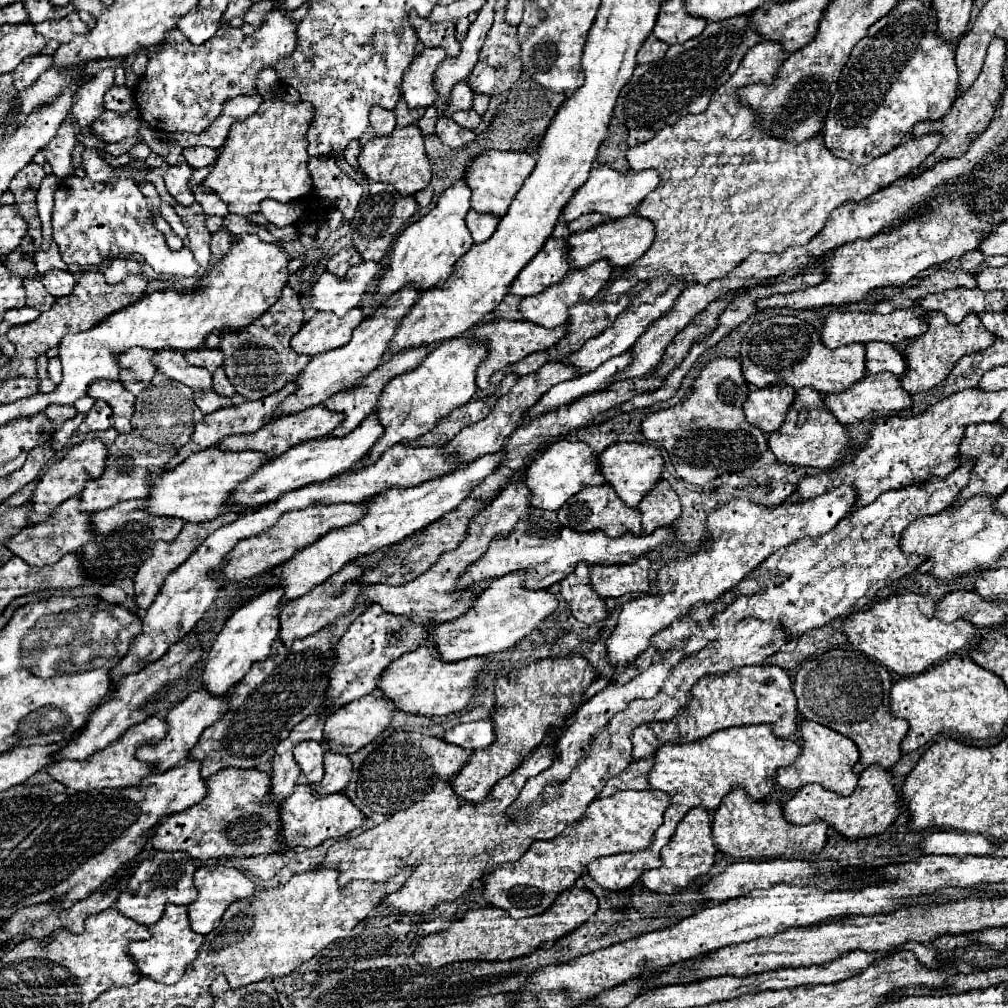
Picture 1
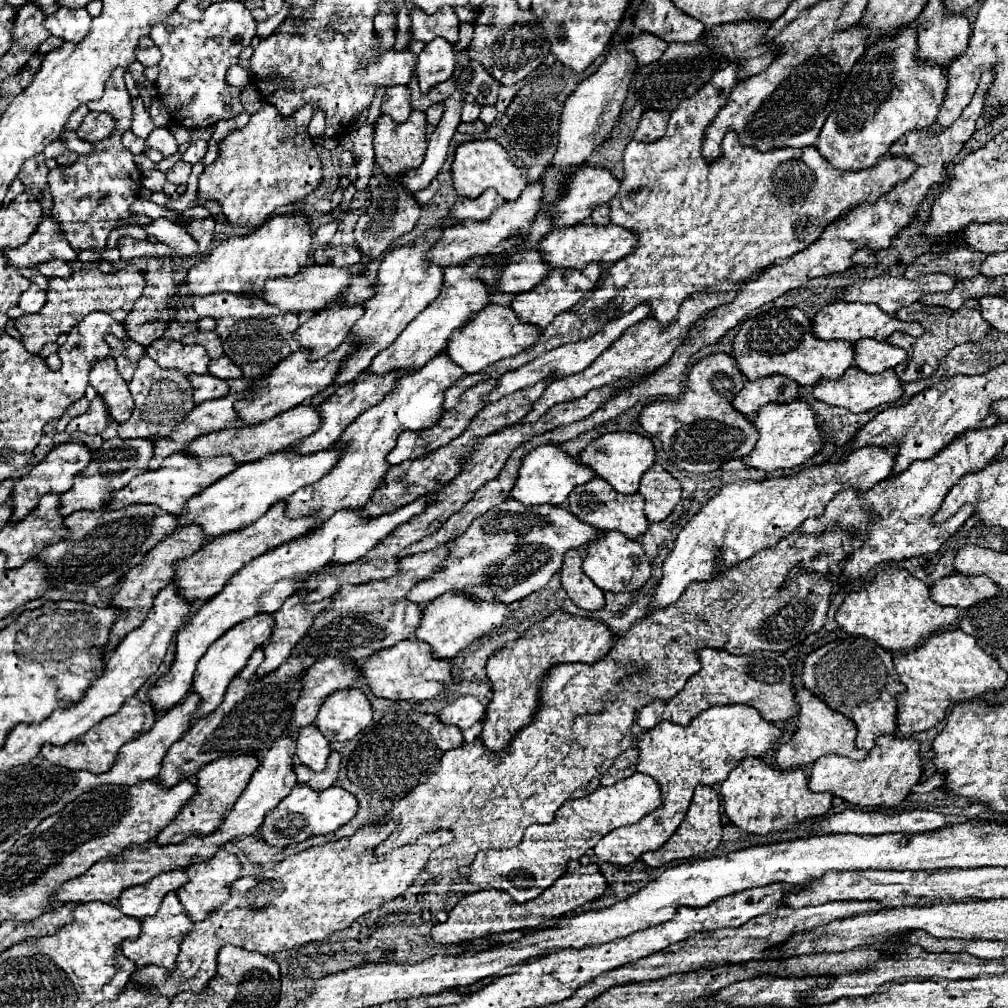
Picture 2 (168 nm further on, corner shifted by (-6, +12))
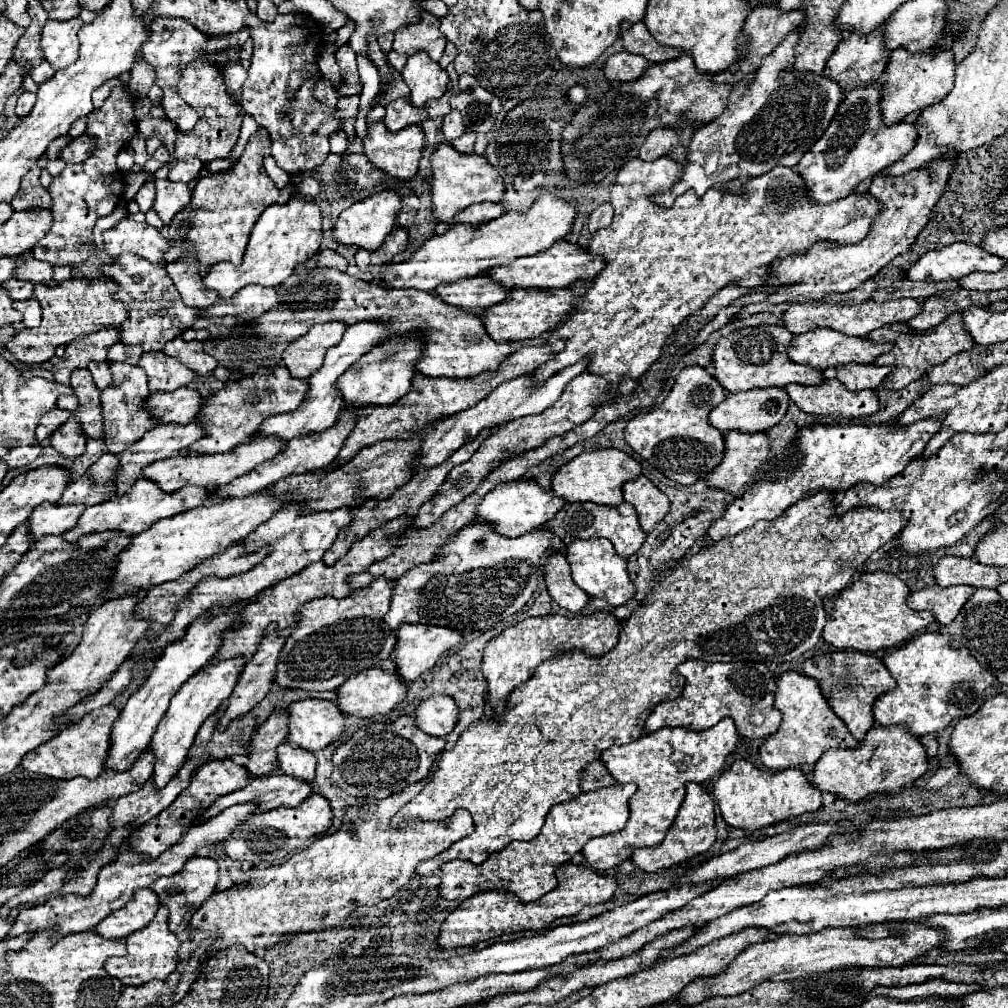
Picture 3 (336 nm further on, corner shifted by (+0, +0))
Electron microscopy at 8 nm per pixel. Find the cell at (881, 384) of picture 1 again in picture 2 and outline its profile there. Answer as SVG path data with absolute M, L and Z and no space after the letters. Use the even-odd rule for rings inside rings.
M848 367L844 371L844 375L840 379L822 379L812 387L812 395L814 399L828 403L828 405L836 405L836 407L846 407L852 413L862 413L862 411L870 411L878 405L884 403L894 403L902 397L902 383L898 381L894 369L876 373L876 375L868 375L868 373L860 373L858 369Z

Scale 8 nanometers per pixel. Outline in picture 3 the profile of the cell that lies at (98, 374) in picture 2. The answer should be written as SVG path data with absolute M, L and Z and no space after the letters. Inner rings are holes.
M76 369L70 377L70 385L76 391L80 401L80 409L76 411L76 419L82 423L82 429L92 439L102 439L102 405L100 405L100 389L94 385L88 369Z

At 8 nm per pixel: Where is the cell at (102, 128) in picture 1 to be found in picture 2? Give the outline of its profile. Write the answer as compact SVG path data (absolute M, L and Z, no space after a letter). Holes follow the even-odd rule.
M90 111L82 125L78 127L78 135L82 141L88 141L88 143L96 143L96 141L102 141L104 137L108 137L108 133L112 133L112 125L114 121L106 115L106 113L94 113Z

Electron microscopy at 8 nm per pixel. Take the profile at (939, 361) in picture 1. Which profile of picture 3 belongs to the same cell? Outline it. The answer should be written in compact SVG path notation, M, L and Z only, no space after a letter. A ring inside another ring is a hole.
M960 311L948 315L938 327L922 331L922 333L910 329L908 323L894 323L894 325L886 325L886 327L870 333L868 339L876 341L876 343L884 343L884 341L896 343L890 353L884 353L874 361L878 365L894 365L894 371L882 381L882 385L886 389L904 389L912 381L920 379L930 367L944 363L948 357L956 355L958 351L968 351L974 347L974 339L970 339L970 333L964 329L964 317Z

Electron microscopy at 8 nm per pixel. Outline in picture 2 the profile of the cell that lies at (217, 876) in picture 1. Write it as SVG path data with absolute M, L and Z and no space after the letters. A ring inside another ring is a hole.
M218 849L212 859L208 861L202 861L202 863L196 863L196 865L188 865L184 871L188 873L188 881L176 891L182 907L184 907L184 913L192 919L192 921L204 921L204 917L208 917L210 909L228 901L228 893L230 893L230 887L232 887L232 881L236 881L240 877L240 861L236 855L228 853L226 849Z

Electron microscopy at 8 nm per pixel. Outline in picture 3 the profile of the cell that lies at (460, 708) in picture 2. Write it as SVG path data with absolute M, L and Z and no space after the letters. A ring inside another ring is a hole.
M434 695L416 709L416 725L428 735L446 737L454 731L460 717L458 705L448 695Z

